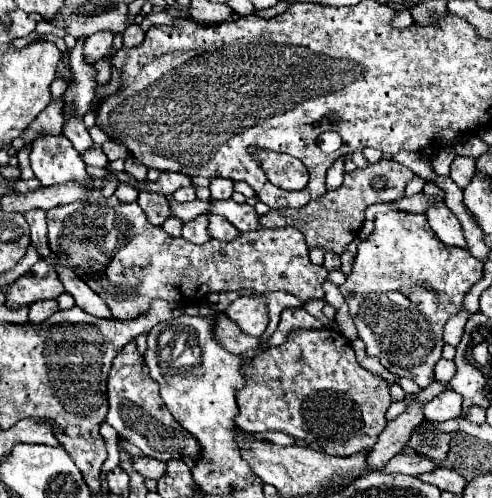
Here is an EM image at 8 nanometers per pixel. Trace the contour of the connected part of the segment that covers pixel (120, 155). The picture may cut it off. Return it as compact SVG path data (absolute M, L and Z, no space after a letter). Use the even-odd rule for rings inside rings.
M108 139L103 145L102 150L109 159L109 161L114 161L117 159L125 160L130 156L128 149L120 142L115 142L115 140Z

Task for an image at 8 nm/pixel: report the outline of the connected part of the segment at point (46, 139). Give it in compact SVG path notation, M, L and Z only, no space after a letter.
M43 136L35 140L31 168L43 186L65 184L71 180L79 184L91 184L85 162L81 160L79 152L71 148L71 142L65 136Z

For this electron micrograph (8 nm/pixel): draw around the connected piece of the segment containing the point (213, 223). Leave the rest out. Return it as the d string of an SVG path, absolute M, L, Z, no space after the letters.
M211 214L209 216L209 234L221 242L231 242L231 240L235 240L235 236L239 232L235 230L235 226L231 222L223 220L223 216Z

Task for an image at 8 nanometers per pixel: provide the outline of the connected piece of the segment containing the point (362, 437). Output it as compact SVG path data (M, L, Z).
M291 330L281 346L255 356L255 360L243 368L243 376L245 386L237 392L239 416L235 418L237 428L243 432L281 430L295 440L319 444L319 448L331 456L351 456L355 452L369 454L381 430L387 426L385 414L391 404L389 384L357 364L351 342L339 330Z

